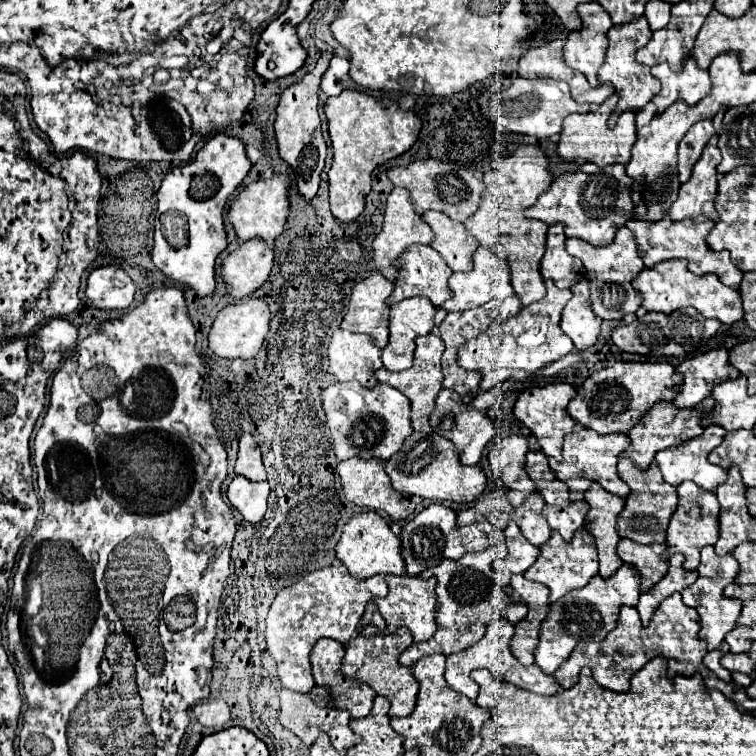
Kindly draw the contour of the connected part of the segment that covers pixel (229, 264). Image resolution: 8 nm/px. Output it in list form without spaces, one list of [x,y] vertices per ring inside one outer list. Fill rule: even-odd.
[[[248,239],[248,241],[240,243],[238,249],[232,251],[222,263],[222,275],[224,275],[226,285],[230,287],[228,293],[236,299],[248,297],[268,279],[272,267],[274,267],[274,249],[264,239]]]

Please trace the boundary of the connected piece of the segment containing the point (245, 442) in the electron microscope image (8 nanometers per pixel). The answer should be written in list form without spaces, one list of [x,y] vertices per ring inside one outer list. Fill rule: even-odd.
[[[244,433],[240,437],[240,449],[238,449],[238,459],[236,459],[234,471],[238,475],[248,477],[250,481],[266,481],[266,471],[264,471],[262,457],[260,457],[260,447],[250,433]]]

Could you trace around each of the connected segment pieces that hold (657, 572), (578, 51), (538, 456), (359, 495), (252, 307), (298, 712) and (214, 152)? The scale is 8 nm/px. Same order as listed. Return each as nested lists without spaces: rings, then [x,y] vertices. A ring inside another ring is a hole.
[[[620,539],[618,543],[618,555],[624,563],[634,565],[642,575],[642,591],[648,591],[654,587],[668,571],[668,559],[662,555],[666,553],[666,543],[652,543],[652,545],[640,545],[630,539]]]
[[[598,1],[580,3],[578,15],[582,19],[582,29],[568,35],[564,59],[572,69],[584,73],[590,85],[598,85],[598,69],[606,59],[606,33],[612,27],[612,19],[606,15],[606,11],[602,11],[602,5]]]
[[[530,451],[526,455],[526,471],[534,481],[548,479],[548,459],[542,451]]]
[[[352,457],[352,459],[346,459],[346,461],[340,461],[338,463],[338,475],[342,479],[342,487],[346,491],[346,497],[360,505],[360,507],[368,507],[368,509],[374,509],[374,511],[386,511],[392,519],[406,519],[410,517],[416,507],[424,501],[422,497],[418,495],[404,495],[404,493],[398,493],[392,483],[390,483],[390,477],[388,473],[384,471],[384,461],[378,459],[378,457],[370,457],[370,459],[362,459],[362,457]]]
[[[248,299],[248,301],[236,301],[232,305],[226,305],[214,319],[212,323],[212,329],[210,329],[210,335],[208,335],[208,345],[210,349],[218,355],[218,357],[224,357],[224,359],[236,359],[236,357],[242,357],[242,359],[250,359],[250,357],[256,357],[262,343],[264,343],[264,337],[268,333],[268,323],[270,323],[270,309],[268,309],[268,303],[262,301],[262,299]]]
[[[314,687],[308,693],[294,693],[290,689],[282,689],[280,691],[280,713],[278,713],[278,721],[288,727],[292,733],[296,733],[308,747],[314,743],[314,739],[318,737],[320,731],[326,731],[330,735],[330,741],[336,749],[348,749],[354,743],[358,743],[358,735],[354,731],[350,731],[348,721],[350,721],[350,713],[346,709],[338,709],[334,705],[334,701],[330,701],[330,691],[326,687]]]
[[[214,135],[208,143],[198,151],[192,163],[174,167],[162,179],[157,191],[158,209],[154,225],[154,249],[152,261],[168,279],[174,279],[194,291],[200,297],[212,295],[216,289],[214,265],[220,251],[226,249],[226,229],[224,229],[224,205],[228,197],[242,183],[246,173],[250,171],[250,161],[244,151],[244,143],[236,137]],[[166,211],[180,211],[186,215],[190,225],[190,243],[186,249],[172,249],[162,237],[160,215]]]

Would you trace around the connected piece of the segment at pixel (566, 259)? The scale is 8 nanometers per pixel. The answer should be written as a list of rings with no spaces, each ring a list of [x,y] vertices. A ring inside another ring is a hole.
[[[552,225],[546,237],[546,253],[540,261],[540,273],[544,279],[552,279],[558,287],[570,289],[580,279],[586,277],[586,269],[582,267],[580,259],[572,257],[564,247],[566,235],[564,225]]]

